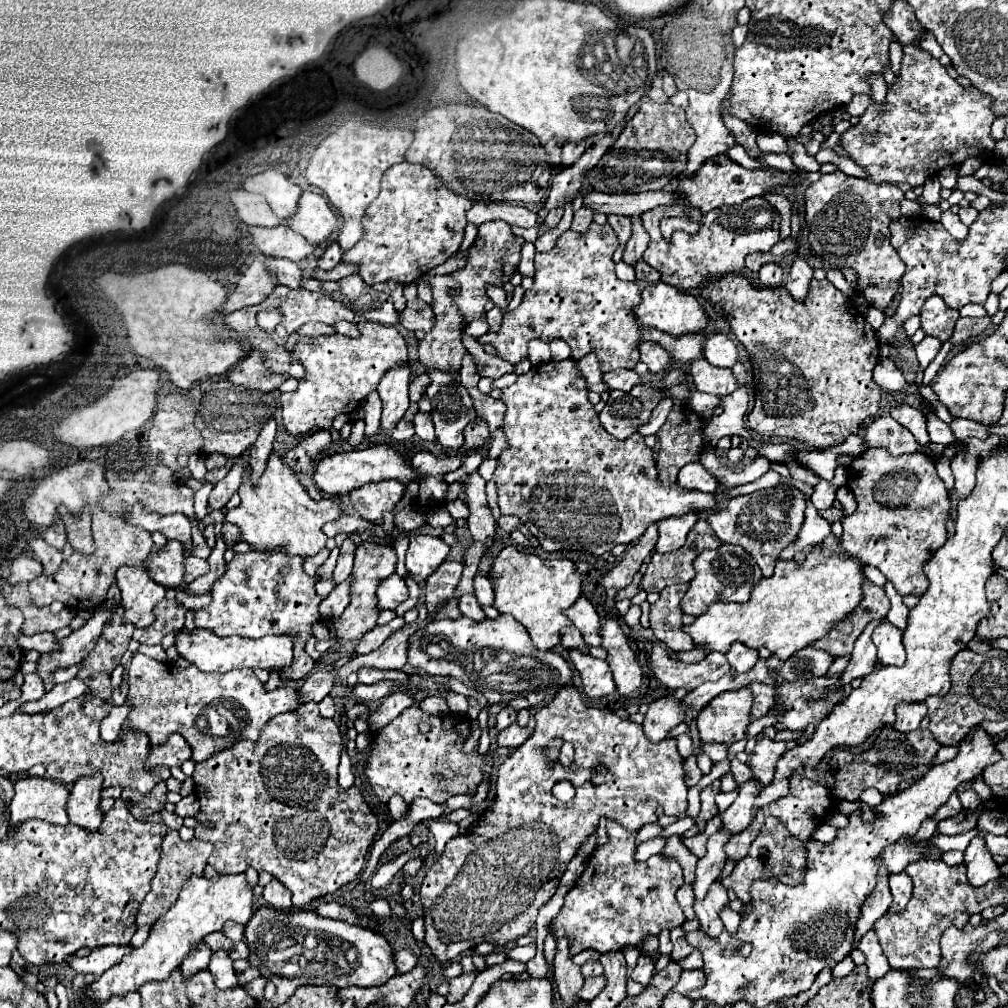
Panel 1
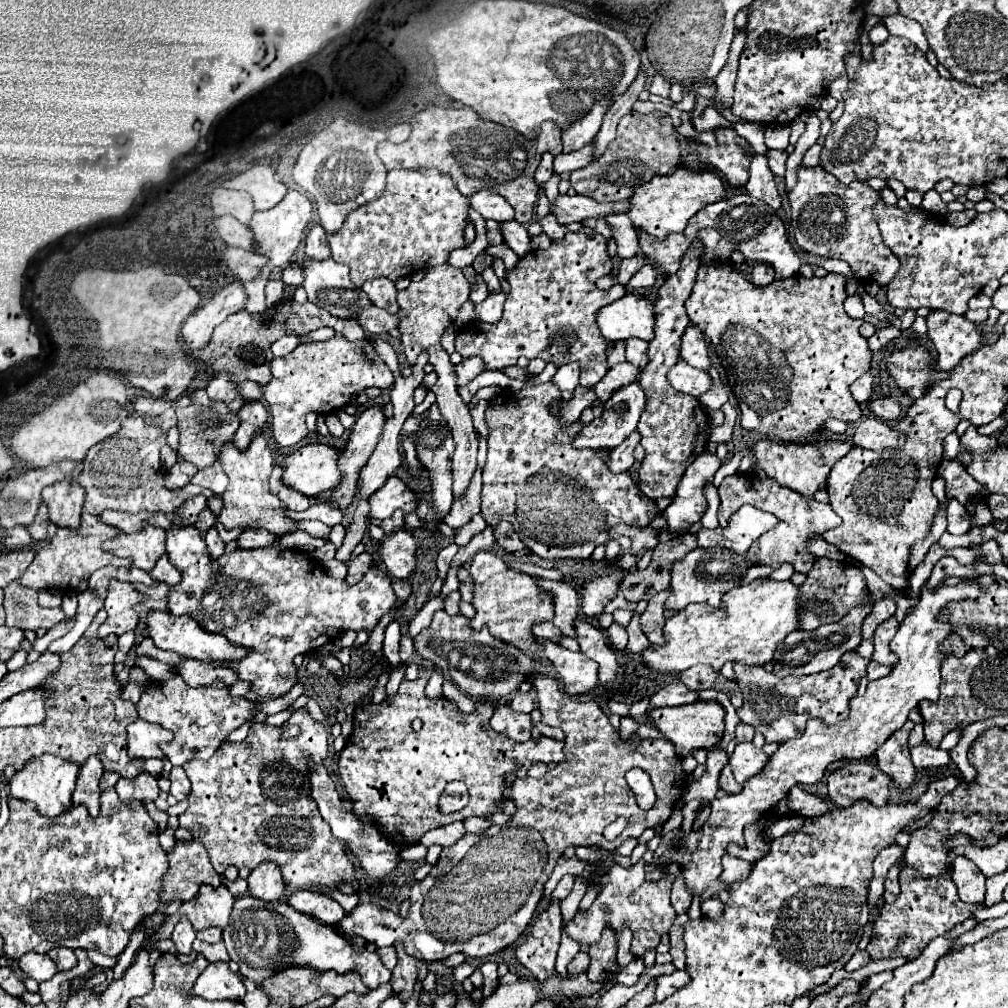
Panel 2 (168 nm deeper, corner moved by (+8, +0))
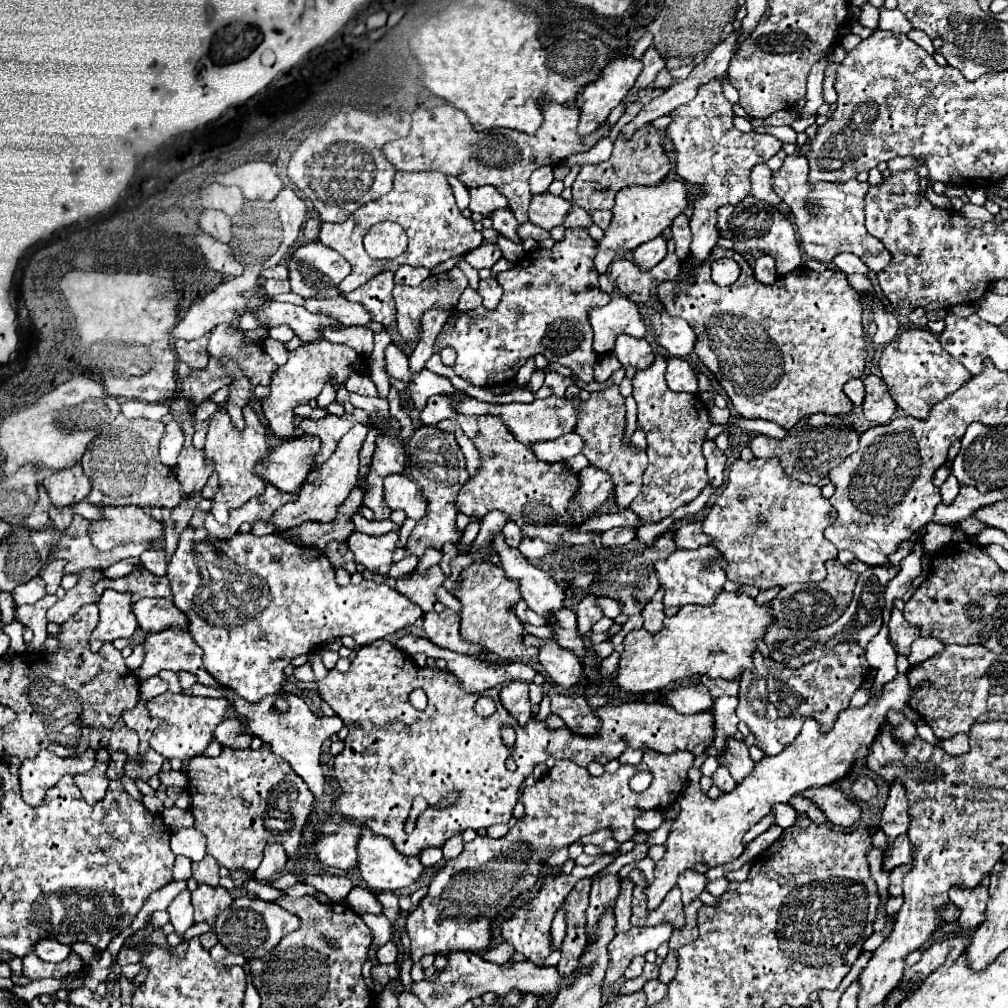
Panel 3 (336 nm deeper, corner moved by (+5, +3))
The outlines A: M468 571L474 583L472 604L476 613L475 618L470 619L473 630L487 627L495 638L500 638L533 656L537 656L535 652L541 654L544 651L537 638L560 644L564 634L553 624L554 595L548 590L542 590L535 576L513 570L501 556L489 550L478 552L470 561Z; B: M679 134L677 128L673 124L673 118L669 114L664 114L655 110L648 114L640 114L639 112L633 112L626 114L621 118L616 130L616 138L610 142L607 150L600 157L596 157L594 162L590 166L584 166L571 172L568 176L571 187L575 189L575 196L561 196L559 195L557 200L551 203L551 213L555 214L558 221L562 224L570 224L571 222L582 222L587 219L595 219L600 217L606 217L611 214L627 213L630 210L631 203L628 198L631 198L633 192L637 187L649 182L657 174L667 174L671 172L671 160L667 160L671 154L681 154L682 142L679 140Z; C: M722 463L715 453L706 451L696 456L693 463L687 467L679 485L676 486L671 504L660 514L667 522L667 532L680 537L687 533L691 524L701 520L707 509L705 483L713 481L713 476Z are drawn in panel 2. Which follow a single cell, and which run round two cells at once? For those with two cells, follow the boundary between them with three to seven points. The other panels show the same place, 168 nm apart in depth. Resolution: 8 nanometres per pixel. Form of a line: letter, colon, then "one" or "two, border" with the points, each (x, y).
A: two, border (552, 621), (539, 622), (533, 628), (533, 634), (536, 638)
B: two, border (578, 194), (588, 195), (598, 201), (627, 200)
C: one

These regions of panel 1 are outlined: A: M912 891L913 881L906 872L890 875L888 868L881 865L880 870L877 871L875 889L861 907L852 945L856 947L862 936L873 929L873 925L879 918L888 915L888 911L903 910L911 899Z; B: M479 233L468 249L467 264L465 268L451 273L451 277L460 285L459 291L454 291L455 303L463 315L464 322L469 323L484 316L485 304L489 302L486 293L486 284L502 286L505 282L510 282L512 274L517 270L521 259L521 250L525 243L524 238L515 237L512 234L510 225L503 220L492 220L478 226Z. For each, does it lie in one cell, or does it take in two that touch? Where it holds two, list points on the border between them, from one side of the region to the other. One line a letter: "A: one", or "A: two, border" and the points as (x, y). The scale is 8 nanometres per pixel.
A: two, border (889, 874), (890, 892), (890, 910)
B: one

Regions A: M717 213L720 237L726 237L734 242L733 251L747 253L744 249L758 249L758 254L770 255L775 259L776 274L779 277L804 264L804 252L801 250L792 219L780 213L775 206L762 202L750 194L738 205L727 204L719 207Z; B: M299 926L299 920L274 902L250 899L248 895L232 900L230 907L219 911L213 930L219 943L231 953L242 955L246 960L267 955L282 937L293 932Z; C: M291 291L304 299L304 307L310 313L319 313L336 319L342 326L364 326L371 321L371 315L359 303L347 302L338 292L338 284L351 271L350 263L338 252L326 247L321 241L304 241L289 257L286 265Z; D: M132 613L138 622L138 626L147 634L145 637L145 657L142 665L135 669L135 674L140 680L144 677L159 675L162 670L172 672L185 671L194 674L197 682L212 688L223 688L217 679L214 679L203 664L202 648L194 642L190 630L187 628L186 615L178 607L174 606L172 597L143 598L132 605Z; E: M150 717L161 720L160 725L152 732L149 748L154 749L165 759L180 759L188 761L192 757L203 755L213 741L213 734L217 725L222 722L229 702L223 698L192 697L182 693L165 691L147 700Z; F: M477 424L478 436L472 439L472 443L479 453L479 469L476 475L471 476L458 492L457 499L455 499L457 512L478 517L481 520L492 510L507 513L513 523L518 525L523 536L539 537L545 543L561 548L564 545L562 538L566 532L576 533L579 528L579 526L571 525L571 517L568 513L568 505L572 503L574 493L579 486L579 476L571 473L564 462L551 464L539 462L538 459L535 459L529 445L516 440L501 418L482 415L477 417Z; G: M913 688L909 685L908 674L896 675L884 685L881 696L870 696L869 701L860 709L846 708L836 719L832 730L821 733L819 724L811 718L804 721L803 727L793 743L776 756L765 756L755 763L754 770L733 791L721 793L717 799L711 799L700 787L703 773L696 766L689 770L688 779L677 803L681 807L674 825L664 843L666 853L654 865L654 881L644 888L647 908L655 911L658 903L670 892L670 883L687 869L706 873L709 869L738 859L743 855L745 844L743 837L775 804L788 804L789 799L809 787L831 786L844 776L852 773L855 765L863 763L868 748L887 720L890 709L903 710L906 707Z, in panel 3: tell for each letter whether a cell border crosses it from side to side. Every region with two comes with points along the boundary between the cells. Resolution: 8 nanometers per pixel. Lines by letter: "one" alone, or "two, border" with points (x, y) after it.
A: one
B: one
C: two, border (339, 296), (325, 298), (310, 296), (304, 299)
D: two, border (186, 626), (170, 625), (163, 630), (147, 634)
E: one
F: one
G: one

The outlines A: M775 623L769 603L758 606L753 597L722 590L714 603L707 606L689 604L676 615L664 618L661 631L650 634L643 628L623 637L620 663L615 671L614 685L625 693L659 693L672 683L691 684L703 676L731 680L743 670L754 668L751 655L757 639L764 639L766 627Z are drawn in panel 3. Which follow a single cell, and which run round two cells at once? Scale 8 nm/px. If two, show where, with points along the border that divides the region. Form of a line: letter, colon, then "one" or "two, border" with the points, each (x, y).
A: one

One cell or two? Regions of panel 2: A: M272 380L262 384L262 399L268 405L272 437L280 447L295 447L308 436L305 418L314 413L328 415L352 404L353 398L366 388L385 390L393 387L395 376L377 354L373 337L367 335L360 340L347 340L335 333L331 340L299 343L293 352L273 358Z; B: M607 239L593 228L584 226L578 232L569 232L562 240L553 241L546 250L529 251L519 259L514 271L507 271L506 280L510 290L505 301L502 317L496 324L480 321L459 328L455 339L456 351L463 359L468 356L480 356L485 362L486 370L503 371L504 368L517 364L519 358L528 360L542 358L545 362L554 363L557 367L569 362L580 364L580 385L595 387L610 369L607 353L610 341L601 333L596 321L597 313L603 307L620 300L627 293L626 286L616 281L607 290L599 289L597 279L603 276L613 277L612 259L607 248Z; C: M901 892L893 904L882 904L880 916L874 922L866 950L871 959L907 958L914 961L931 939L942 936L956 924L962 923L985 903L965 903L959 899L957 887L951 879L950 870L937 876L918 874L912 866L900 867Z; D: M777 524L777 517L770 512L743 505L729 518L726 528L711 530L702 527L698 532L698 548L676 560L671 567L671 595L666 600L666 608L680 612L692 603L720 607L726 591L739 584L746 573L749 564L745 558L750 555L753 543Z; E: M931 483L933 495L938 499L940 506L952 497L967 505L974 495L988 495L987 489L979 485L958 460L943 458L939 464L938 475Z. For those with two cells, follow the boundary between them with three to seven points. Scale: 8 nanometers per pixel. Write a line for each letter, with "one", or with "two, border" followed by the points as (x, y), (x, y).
A: one
B: one
C: one
D: two, border (698, 547), (722, 546), (735, 551), (744, 558)
E: two, border (938, 474), (944, 480), (946, 487), (945, 499), (947, 501)

